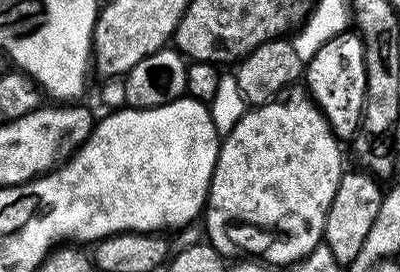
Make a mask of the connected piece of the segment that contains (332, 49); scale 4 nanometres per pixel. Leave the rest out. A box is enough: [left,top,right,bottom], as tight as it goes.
[304,29,366,141]

